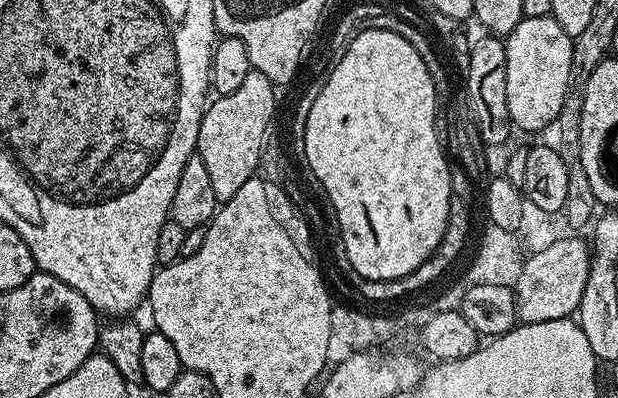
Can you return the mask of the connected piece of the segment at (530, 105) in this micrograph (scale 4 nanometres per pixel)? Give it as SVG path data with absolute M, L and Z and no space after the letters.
M550 16L525 18L506 36L506 104L517 131L539 132L558 116L570 80L570 56L574 39L562 32Z

